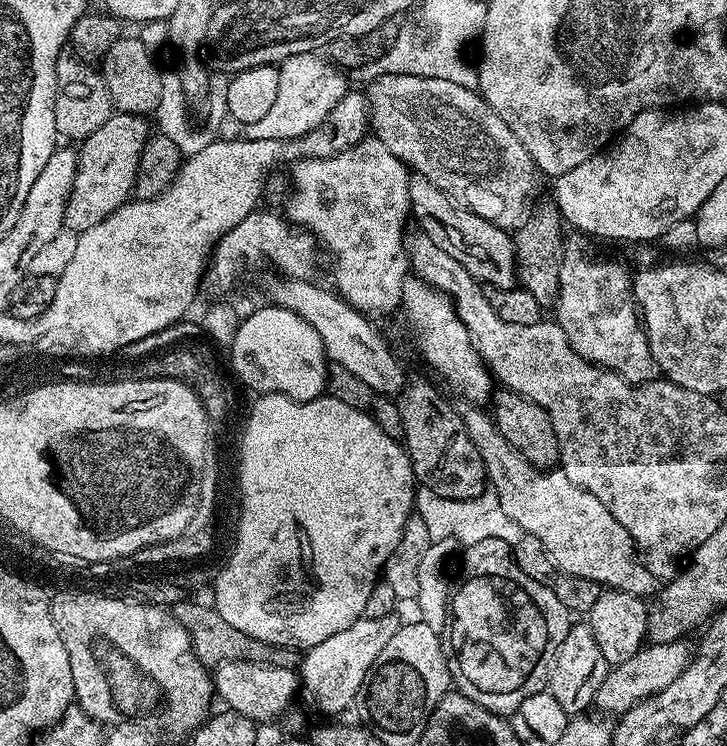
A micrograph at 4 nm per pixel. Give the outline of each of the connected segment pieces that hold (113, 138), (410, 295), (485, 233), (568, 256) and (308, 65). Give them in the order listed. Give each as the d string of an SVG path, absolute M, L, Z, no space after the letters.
M116 112L79 145L78 170L74 174L74 186L64 215L67 231L79 234L90 230L90 226L98 226L102 218L114 214L114 210L133 199L140 159L144 157L150 139L147 123L149 121L143 116Z
M410 274L402 282L402 298L400 299L403 311L408 311L408 324L416 331L420 339L420 352L424 360L453 388L465 396L465 401L476 406L489 403L494 391L494 377L488 371L484 359L472 344L466 326L456 316L452 301L443 292L437 292L426 280Z
M409 175L409 184L410 206L412 207L411 219L420 223L417 224L419 231L426 233L430 242L434 242L434 246L446 250L446 254L450 254L450 258L454 258L454 262L461 264L475 280L480 281L481 285L489 284L495 288L517 287L516 241L509 233L498 226L494 226L494 222L486 222L486 218L474 214L470 209L457 206L447 194L438 190L438 186L430 183L425 176Z
M583 234L569 235L564 241L564 257L560 263L560 296L554 305L555 323L562 326L570 346L574 346L574 350L590 363L600 368L609 368L635 385L657 379L658 369L650 354L648 339L638 315L636 298L632 294L633 273L628 273L627 266L616 260L599 260L598 257L591 256L588 253L588 244L589 237Z
M319 51L294 54L286 58L279 69L278 95L263 118L258 118L258 122L253 124L243 125L242 136L245 140L304 137L321 127L331 117L334 106L338 106L338 102L342 102L344 95L350 91L350 84L344 81L345 73Z

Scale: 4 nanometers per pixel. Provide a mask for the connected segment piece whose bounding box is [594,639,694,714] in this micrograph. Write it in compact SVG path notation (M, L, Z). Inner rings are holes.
M687 639L676 640L673 644L649 643L640 648L638 654L634 654L634 658L628 658L626 662L609 667L602 686L598 686L595 707L605 708L608 712L616 712L615 714L623 714L629 712L641 700L648 700L652 696L657 696L662 690L666 690L666 686L670 686L674 678L684 673L684 669L693 658L694 648L688 643Z

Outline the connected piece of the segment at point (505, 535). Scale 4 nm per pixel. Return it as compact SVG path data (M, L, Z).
M419 487L414 501L416 514L422 518L432 542L455 540L463 547L485 541L487 538L499 538L502 542L514 546L526 535L512 518L508 518L501 509L496 493L486 490L478 498L458 500L444 498L429 488Z

